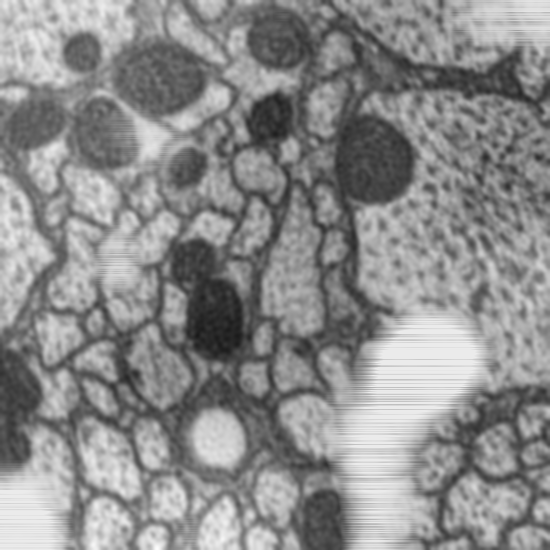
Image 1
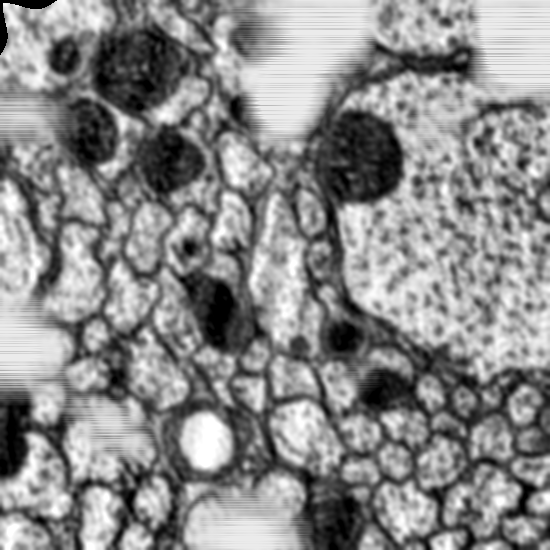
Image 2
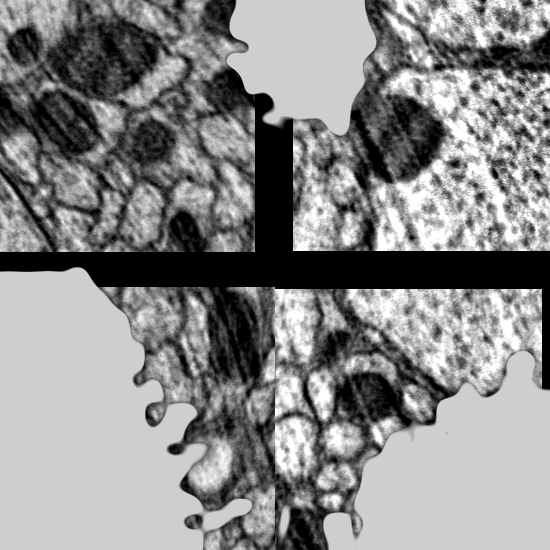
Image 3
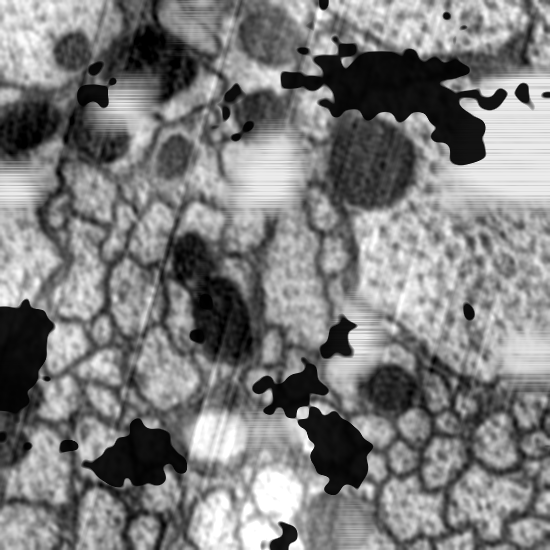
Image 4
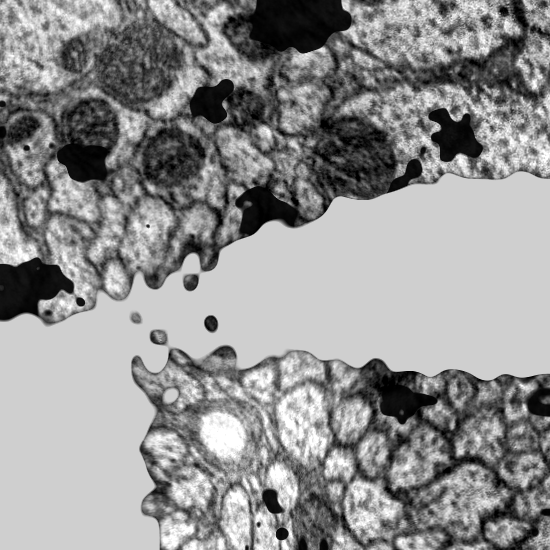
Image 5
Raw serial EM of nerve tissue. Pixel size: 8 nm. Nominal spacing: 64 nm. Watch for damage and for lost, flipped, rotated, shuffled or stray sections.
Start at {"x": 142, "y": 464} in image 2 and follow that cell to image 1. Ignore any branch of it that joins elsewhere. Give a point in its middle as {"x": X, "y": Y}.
{"x": 153, "y": 442}

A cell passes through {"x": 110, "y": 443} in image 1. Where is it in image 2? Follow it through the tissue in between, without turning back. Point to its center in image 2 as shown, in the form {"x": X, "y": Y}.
{"x": 92, "y": 459}

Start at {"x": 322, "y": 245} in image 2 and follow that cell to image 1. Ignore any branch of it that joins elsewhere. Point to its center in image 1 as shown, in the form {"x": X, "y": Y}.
{"x": 335, "y": 251}

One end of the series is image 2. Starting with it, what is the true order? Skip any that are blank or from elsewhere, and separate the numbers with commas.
2, 5, 3, 4, 1

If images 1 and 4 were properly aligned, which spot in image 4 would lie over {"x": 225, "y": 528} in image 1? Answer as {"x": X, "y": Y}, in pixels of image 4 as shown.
{"x": 220, "y": 520}

